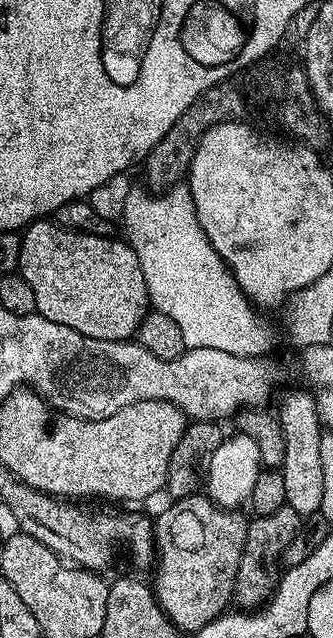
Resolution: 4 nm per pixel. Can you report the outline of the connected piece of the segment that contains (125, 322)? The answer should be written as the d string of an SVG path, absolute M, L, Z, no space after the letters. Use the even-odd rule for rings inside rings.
M34 221L24 228L17 266L35 293L36 314L87 337L132 340L151 304L135 249L117 238L69 231L53 221Z

